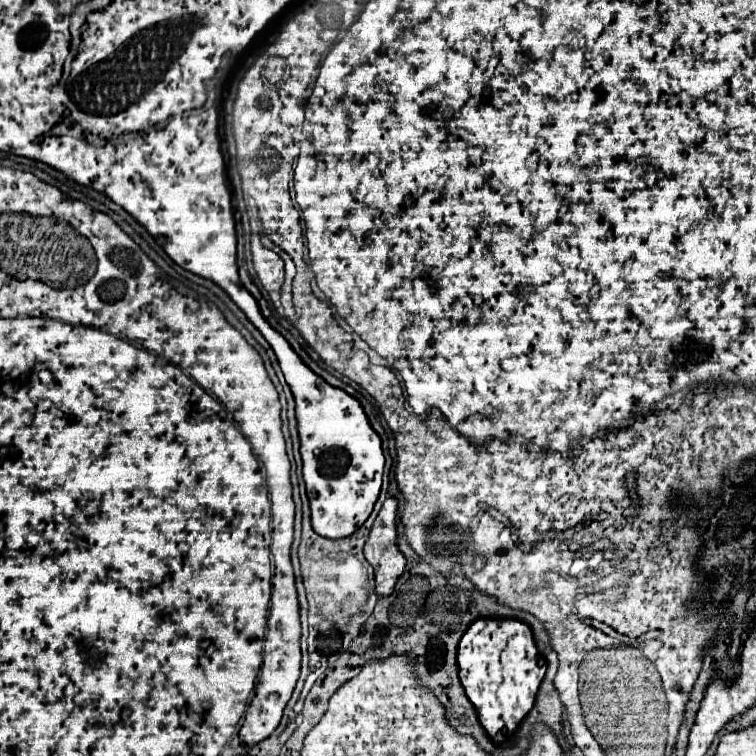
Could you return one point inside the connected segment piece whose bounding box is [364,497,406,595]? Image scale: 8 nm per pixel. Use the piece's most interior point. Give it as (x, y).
(381, 550)

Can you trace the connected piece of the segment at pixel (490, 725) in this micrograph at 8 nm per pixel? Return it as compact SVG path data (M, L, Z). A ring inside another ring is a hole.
M478 617L470 623L458 645L460 681L476 707L478 719L492 741L506 741L534 705L536 691L546 673L530 625L510 617Z

